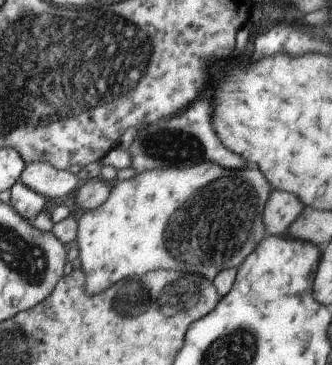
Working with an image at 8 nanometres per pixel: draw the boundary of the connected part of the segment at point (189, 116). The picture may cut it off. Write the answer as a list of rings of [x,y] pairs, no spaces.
[[[196,98],[189,106],[186,106],[184,110],[180,110],[177,114],[169,118],[162,118],[158,122],[147,124],[147,127],[138,127],[136,138],[127,149],[131,157],[132,169],[139,174],[140,172],[153,169],[183,168],[200,162],[212,162],[220,167],[231,170],[243,168],[246,166],[246,163],[244,163],[245,159],[242,159],[237,153],[226,149],[214,133],[213,124],[211,123],[212,116],[213,107],[211,101]]]

